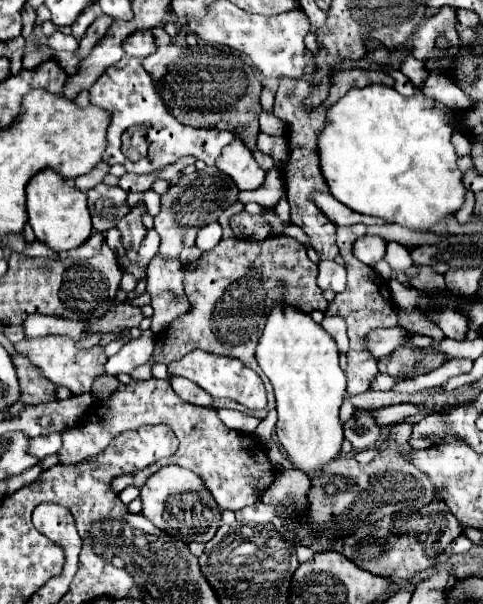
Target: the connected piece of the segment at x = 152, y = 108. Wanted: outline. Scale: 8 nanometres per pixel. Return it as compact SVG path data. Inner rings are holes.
M125 56L117 64L109 66L103 72L103 76L91 86L89 92L91 92L91 104L97 104L101 108L107 106L107 110L111 110L113 114L109 130L107 130L107 148L103 152L103 160L107 164L123 164L125 170L133 174L149 174L153 170L159 170L163 166L177 162L183 156L193 156L193 158L203 160L207 166L213 166L215 160L221 156L221 150L227 144L231 144L231 138L235 138L227 130L217 132L215 128L193 128L193 126L185 126L177 122L175 116L171 116L169 108L163 104L153 78L149 76L149 72L141 66L137 58ZM137 124L149 124L155 130L155 134L147 136L149 154L141 158L139 162L131 162L121 152L121 134L127 128L137 126Z

